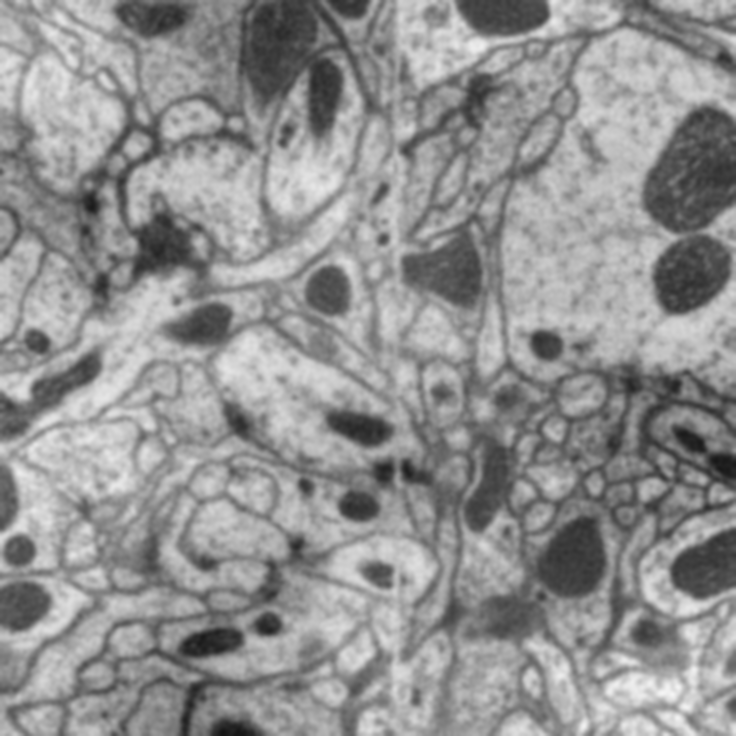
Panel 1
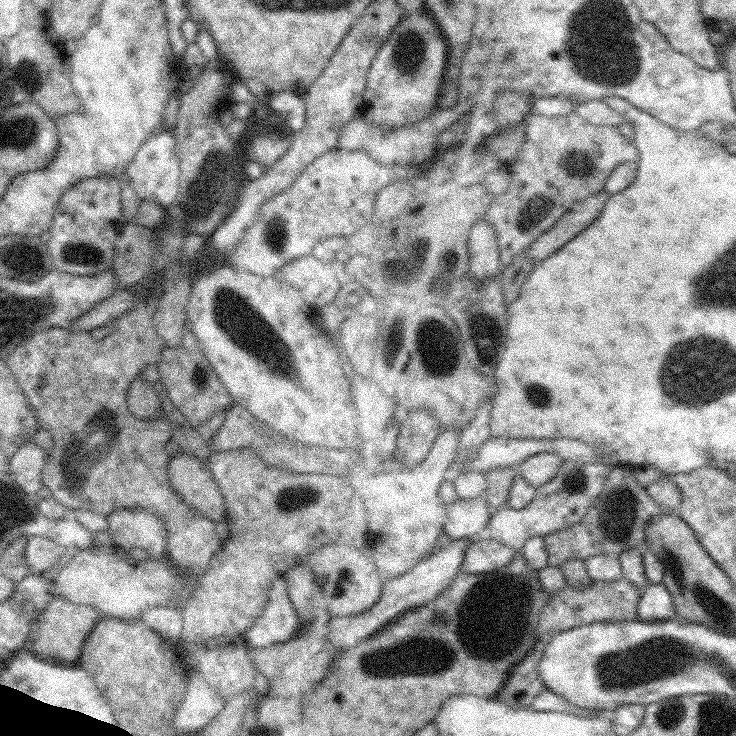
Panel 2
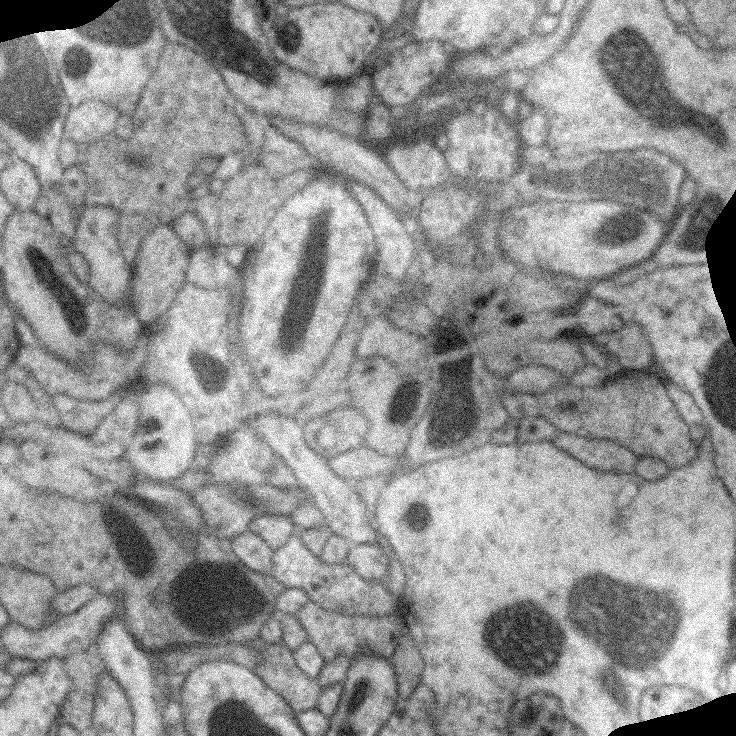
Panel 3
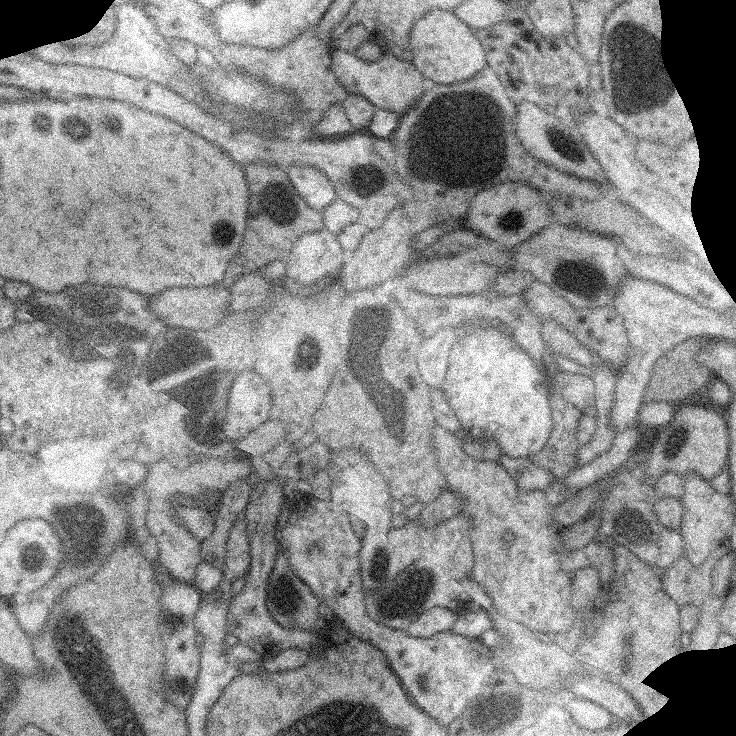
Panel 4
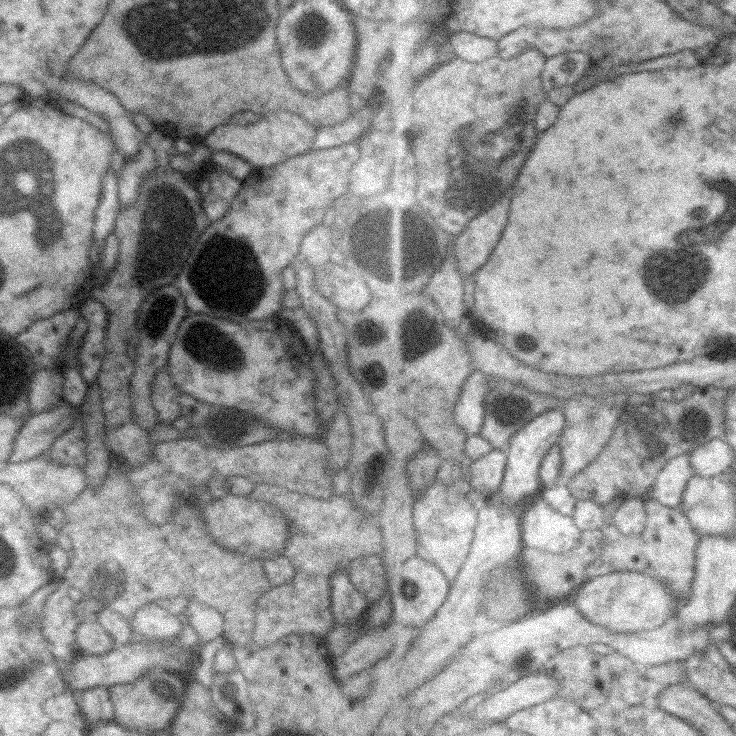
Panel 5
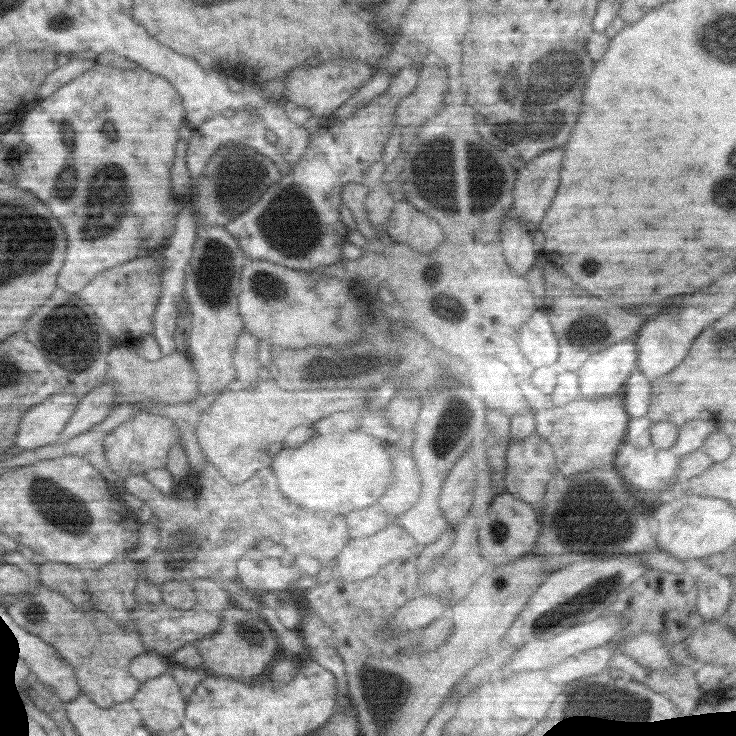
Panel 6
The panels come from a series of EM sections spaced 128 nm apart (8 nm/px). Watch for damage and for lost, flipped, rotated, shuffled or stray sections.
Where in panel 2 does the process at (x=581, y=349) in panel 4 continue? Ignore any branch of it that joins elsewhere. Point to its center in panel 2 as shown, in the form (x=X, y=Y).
(x=276, y=518)

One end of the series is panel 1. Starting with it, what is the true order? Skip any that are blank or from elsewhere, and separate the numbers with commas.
1, 3, 2, 5, 6, 4

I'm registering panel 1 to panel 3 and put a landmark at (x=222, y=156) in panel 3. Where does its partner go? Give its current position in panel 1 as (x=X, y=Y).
(x=145, y=439)

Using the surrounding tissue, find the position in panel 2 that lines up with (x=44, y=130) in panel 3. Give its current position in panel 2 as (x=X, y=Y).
(x=17, y=506)

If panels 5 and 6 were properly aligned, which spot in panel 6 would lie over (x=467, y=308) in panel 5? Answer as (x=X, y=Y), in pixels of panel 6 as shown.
(x=536, y=238)

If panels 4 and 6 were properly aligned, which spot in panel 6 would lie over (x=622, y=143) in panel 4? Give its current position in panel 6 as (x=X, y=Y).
(x=540, y=670)

